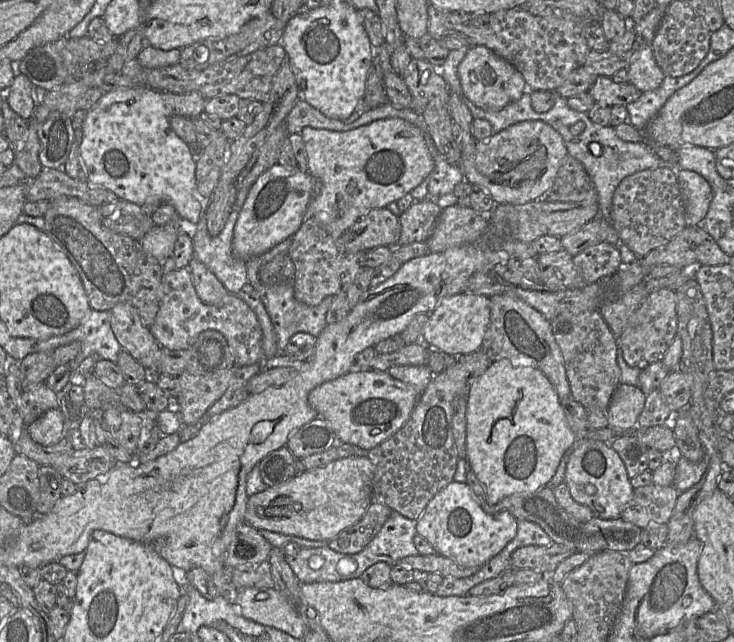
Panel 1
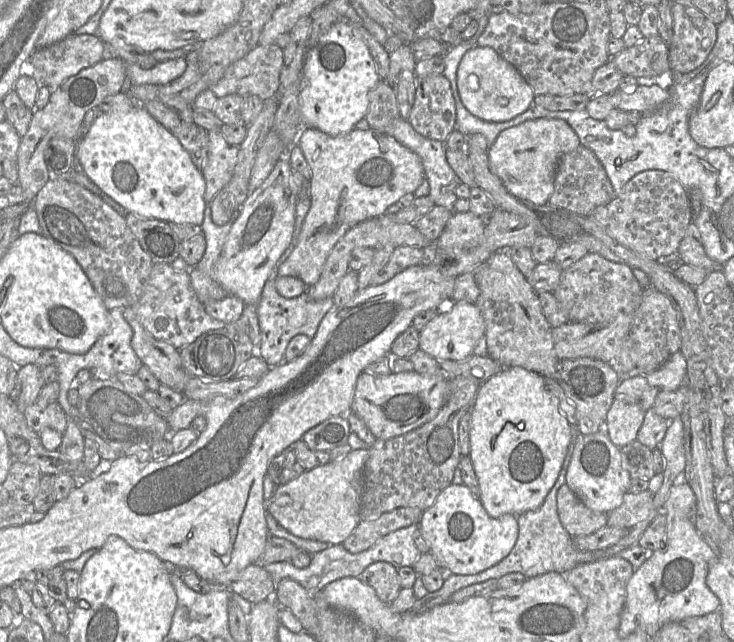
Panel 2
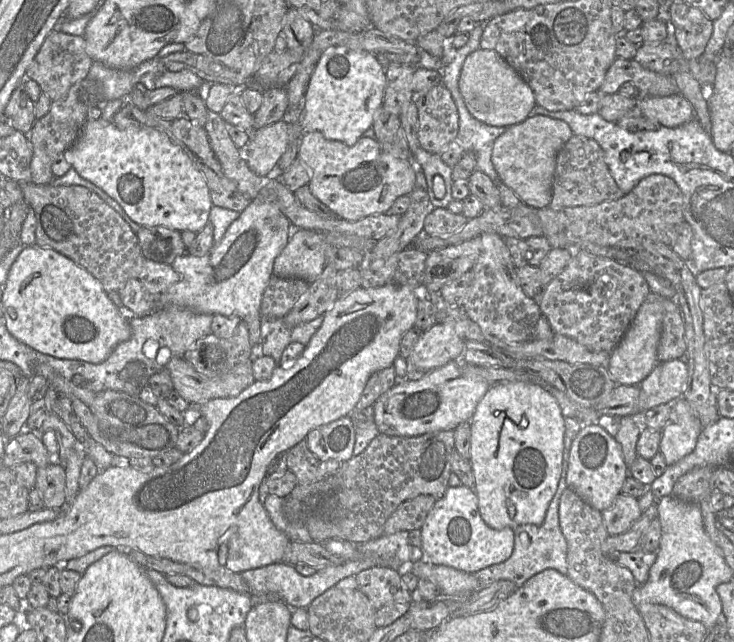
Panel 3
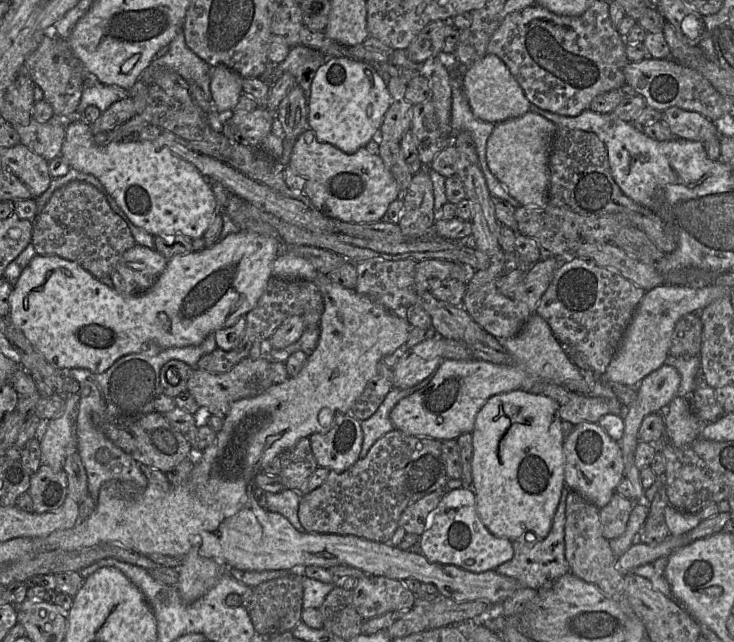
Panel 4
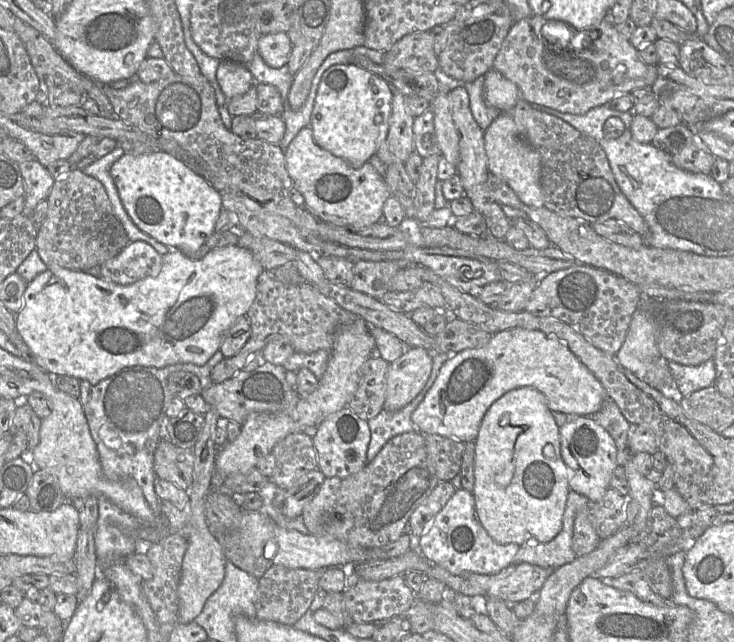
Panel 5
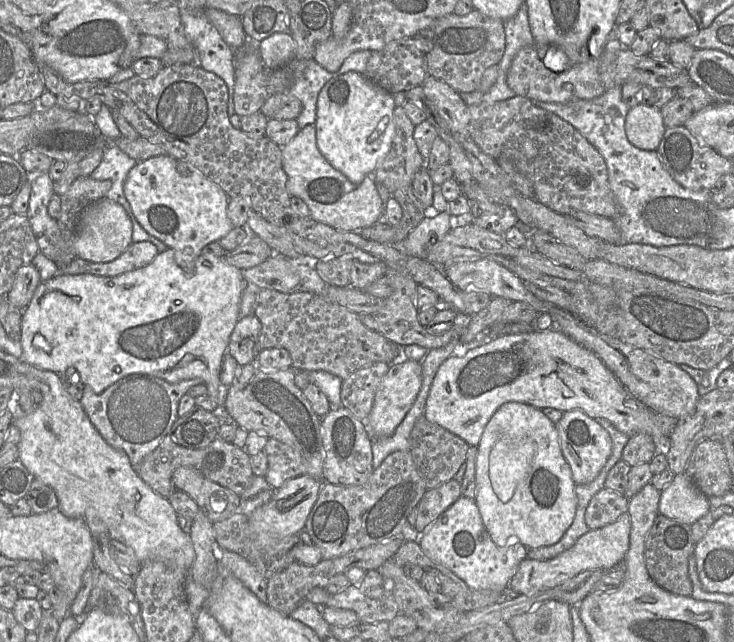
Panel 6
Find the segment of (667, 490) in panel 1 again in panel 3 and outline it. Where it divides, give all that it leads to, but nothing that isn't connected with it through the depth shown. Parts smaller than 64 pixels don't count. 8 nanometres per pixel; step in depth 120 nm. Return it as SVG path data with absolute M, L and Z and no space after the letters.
M620 493L611 507L601 513L608 534L618 535L628 530L643 512L638 498Z

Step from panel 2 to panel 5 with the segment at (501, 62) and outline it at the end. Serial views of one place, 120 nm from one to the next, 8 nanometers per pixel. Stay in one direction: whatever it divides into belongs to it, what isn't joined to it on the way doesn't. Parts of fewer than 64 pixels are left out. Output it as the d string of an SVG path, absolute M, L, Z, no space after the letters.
M495 69L484 74L483 95L487 105L502 113L511 111L521 99L518 86Z

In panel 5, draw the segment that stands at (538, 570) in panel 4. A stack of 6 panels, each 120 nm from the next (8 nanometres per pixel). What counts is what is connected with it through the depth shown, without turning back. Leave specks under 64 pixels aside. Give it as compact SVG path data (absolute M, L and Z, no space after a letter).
M570 490L563 513L561 531L547 543L520 545L512 564L525 562L556 569L573 561L576 557L572 549L574 519L580 509L588 506L590 501L585 496Z

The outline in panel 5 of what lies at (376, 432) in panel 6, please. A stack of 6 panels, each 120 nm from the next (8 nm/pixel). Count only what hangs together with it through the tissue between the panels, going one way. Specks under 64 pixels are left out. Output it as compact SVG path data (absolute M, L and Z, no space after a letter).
M411 347L389 364L383 409L397 411L409 404L424 388L432 371L432 354Z

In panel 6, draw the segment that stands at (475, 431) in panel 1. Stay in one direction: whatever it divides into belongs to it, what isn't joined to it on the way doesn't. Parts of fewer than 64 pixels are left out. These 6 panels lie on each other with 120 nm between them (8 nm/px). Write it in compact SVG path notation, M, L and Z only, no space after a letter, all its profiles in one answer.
M507 402L497 409L485 426L477 447L475 476L476 494L474 500L476 506L479 510L483 525L490 535L490 538L499 547L506 546L513 541L521 543L527 549L553 545L562 538L566 530L573 522L577 506L577 497L575 493L576 484L572 478L570 466L561 452L556 424L552 423L541 409L520 402Z

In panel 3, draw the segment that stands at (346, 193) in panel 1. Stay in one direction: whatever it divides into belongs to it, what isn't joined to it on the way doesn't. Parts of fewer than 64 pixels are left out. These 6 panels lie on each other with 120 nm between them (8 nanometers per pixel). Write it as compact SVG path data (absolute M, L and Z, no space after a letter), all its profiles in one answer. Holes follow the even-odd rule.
M310 131L299 140L298 156L311 173L310 192L338 218L356 221L386 213L402 195L416 187L414 160L400 159L386 152L375 138L362 136L353 146L328 140L319 131ZM298 228L276 257L273 275L314 282L325 267L328 246L324 233Z

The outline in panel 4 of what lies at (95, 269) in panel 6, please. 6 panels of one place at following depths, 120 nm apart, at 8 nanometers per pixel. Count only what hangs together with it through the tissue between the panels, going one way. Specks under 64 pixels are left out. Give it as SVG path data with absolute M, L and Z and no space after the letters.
M135 244L121 256L110 274L114 289L122 295L148 290L167 266L167 259L156 249Z

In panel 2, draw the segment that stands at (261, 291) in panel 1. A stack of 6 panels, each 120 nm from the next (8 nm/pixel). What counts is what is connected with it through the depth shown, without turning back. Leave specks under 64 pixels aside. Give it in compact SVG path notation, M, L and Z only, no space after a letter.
M310 196L299 197L296 203L294 231L290 244L272 268L264 284L260 301L257 304L256 310L260 327L260 357L267 362L270 368L283 362L286 346L295 335L304 334L312 339L317 332L322 318L333 308L332 298L315 301L308 296L307 292L295 298L284 298L277 292L275 287L275 281L278 277L278 267L288 258L295 248L309 208Z

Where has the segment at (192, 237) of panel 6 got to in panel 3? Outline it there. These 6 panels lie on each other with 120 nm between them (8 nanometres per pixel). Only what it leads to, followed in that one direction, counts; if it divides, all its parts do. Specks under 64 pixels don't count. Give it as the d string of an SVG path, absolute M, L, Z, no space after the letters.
M99 117L86 120L75 143L64 152L67 162L85 179L114 198L128 216L142 226L166 226L199 232L209 221L212 207L210 191L201 171L187 153L166 133L152 127L118 128L114 121Z

